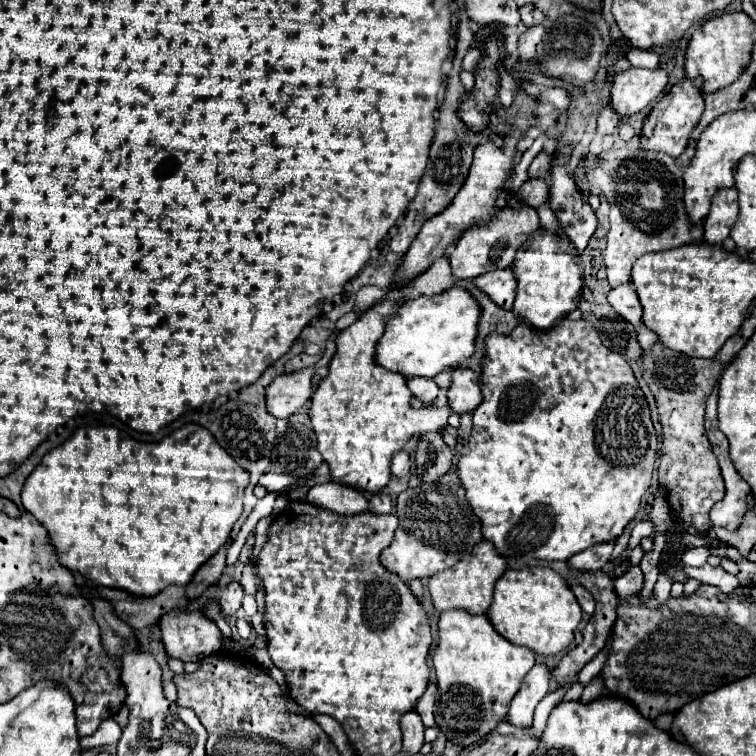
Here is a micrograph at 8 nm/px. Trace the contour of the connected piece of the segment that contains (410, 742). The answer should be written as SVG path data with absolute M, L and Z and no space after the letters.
M410 710L408 714L404 714L400 720L400 726L402 726L402 734L404 734L402 750L408 754L416 754L424 744L424 726L422 726L418 712Z

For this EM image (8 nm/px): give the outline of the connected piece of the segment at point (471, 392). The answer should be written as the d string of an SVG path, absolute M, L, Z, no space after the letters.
M454 368L450 370L452 384L448 388L448 406L456 414L472 412L480 400L480 384L478 384L478 374L468 370L468 368Z

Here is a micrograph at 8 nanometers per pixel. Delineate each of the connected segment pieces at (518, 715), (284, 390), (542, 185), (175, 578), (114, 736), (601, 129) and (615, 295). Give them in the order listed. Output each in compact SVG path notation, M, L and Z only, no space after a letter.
M536 664L522 680L518 694L514 696L508 712L508 722L516 728L530 728L532 716L538 702L550 690L550 670L546 666Z
M314 368L276 376L266 388L266 410L276 418L288 418L304 408L312 396Z
M526 180L518 192L516 192L524 204L532 206L532 208L538 208L540 204L546 204L548 202L548 184L544 180Z
M198 424L185 425L155 444L136 442L114 426L84 426L84 428L76 430L76 434L70 440L66 440L62 446L44 454L40 466L28 476L28 480L24 484L22 506L46 528L46 532L50 536L50 544L56 548L56 556L62 566L66 566L72 572L82 574L84 578L92 580L98 586L118 588L118 590L130 592L132 596L150 598L150 596L156 596L158 592L162 592L166 586L172 586L172 584L186 586L188 580L192 580L194 572L210 556L214 556L224 546L224 542L230 540L230 530L242 514L242 492L244 492L246 484L248 484L248 474L244 472L244 468L240 468L236 464L236 460L232 460L232 456L228 456L228 452L224 452L224 448L220 448L220 444L216 444L216 438Z
M114 718L112 720L104 720L100 724L100 728L92 736L80 738L80 748L90 750L90 748L106 746L106 744L116 744L120 740L120 734L122 734L122 728L118 726L118 722Z
M604 104L602 112L598 114L598 134L608 136L618 130L618 124L620 124L620 116L614 112L614 108L610 108L610 104Z
M630 284L612 288L608 292L608 304L622 316L626 318L630 324L638 326L642 324L642 306L638 302L638 296L634 292L634 288Z

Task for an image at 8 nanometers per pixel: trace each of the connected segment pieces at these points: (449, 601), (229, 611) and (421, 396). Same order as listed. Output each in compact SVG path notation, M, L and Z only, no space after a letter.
M482 540L480 544L476 544L476 548L462 556L452 568L444 570L444 572L436 572L430 580L428 580L428 590L432 596L432 604L438 612L444 610L466 610L470 614L486 614L488 606L492 604L492 592L494 592L494 584L496 580L504 574L506 570L506 562L504 558L494 552L492 544L488 544L486 540Z
M230 582L228 586L224 586L218 596L218 604L220 604L222 614L224 616L236 614L236 610L242 606L242 598L244 598L244 592L238 582Z
M412 378L412 380L406 382L406 386L410 388L412 396L418 398L418 400L422 400L424 404L434 402L436 396L438 396L438 386L430 378Z

